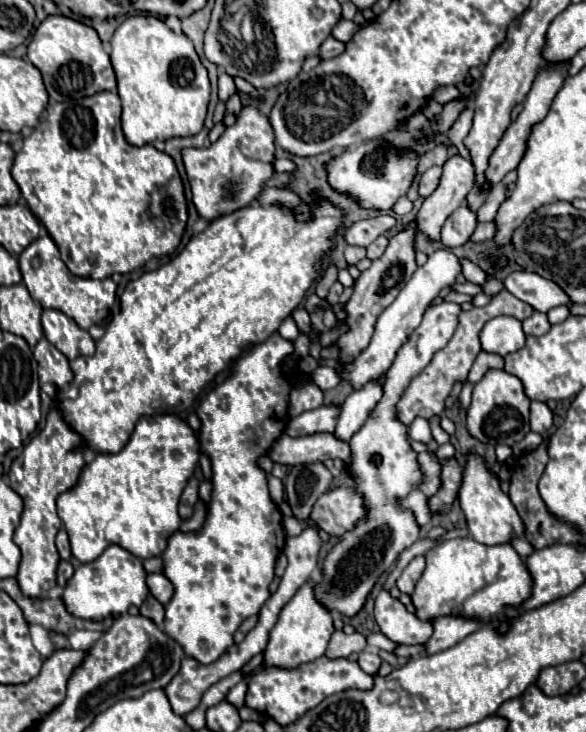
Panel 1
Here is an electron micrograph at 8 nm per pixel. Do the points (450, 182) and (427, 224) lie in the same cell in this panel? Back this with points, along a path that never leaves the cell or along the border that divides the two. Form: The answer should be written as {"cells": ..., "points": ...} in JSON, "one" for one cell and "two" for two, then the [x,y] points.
{"cells":"one","points":[[440,204]]}

